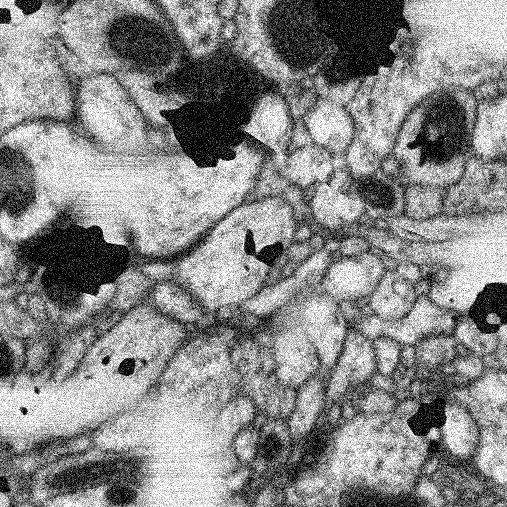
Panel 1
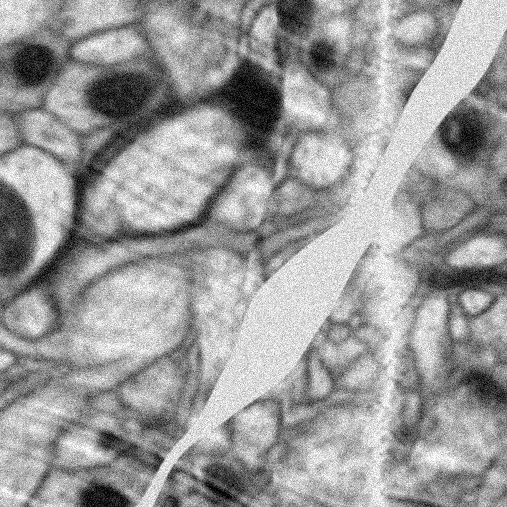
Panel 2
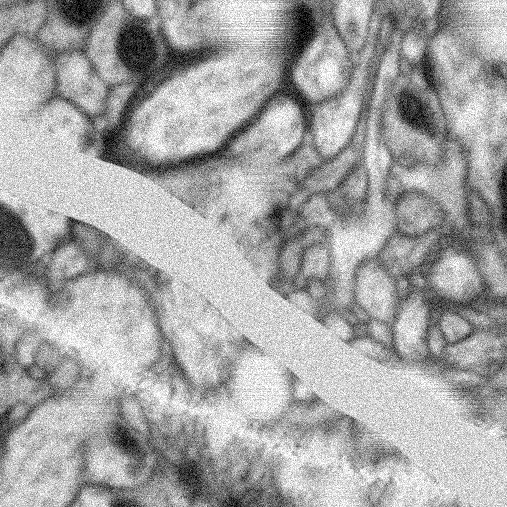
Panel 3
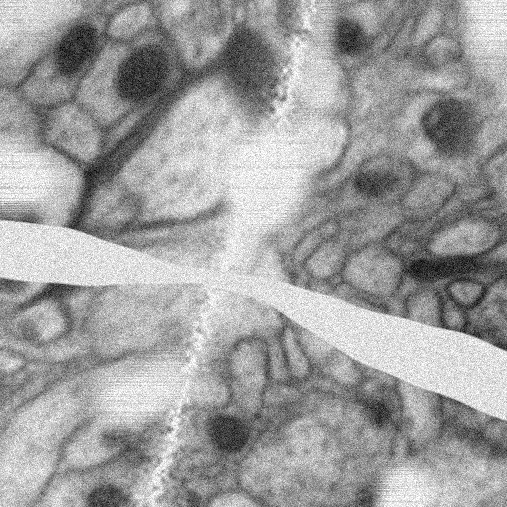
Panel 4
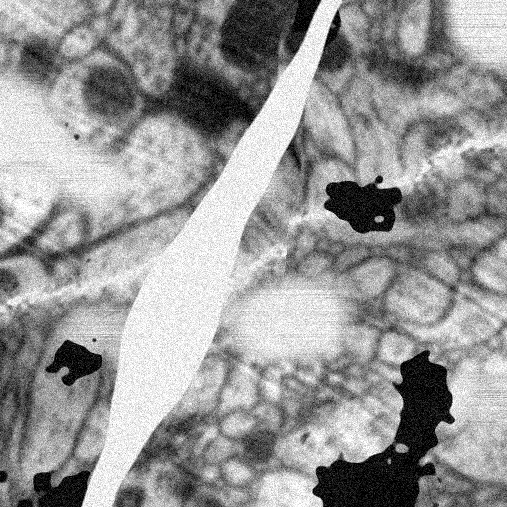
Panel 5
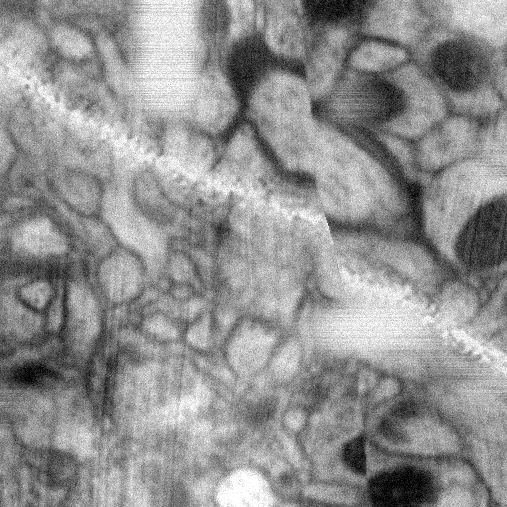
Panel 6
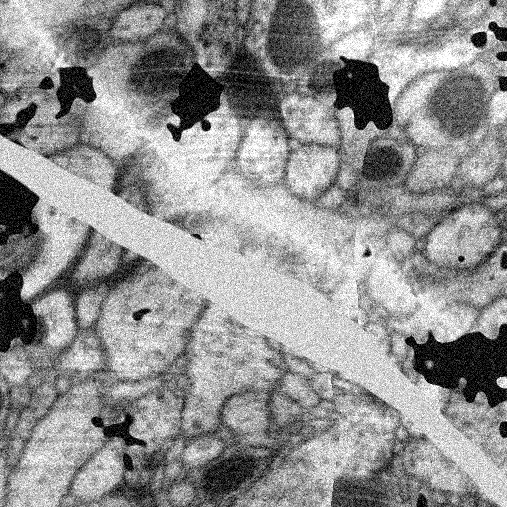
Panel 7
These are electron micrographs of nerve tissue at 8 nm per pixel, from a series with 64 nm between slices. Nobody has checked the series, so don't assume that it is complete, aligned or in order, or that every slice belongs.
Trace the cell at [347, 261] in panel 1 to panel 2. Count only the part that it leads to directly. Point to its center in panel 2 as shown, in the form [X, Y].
[343, 304]

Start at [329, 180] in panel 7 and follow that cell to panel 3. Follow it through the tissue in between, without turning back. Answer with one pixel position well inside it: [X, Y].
[334, 123]

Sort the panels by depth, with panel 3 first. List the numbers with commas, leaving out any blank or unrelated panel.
3, 6, 2, 4, 7, 5, 1

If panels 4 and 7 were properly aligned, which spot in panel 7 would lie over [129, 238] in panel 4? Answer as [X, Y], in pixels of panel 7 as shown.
[122, 275]

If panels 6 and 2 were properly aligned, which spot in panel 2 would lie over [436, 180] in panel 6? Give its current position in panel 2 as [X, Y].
[60, 170]

